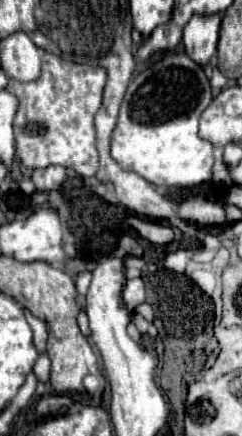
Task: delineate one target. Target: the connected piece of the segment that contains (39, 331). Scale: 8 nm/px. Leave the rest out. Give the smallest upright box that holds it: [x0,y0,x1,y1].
[24,308,48,352]

